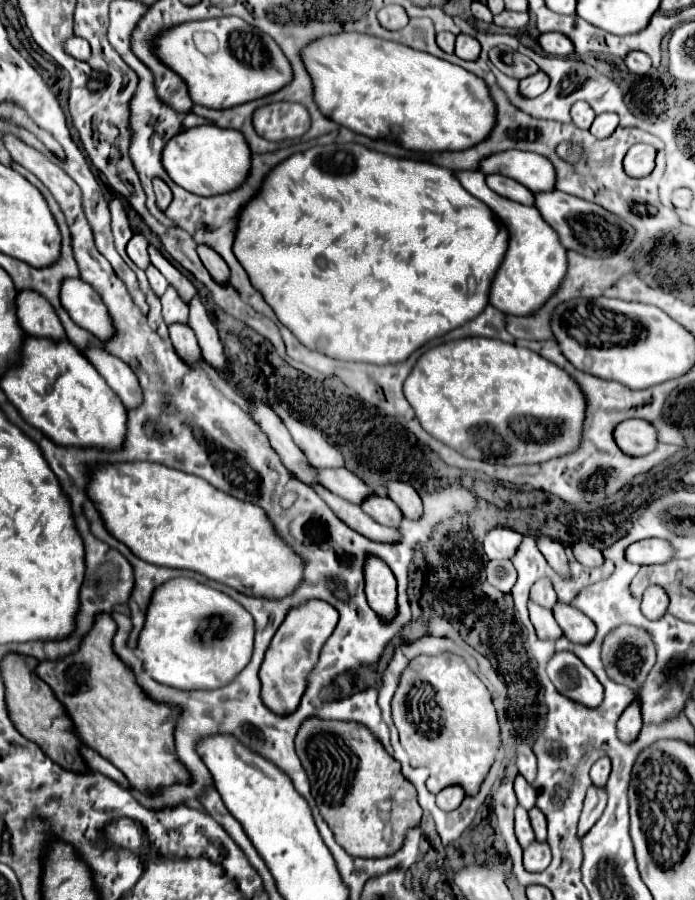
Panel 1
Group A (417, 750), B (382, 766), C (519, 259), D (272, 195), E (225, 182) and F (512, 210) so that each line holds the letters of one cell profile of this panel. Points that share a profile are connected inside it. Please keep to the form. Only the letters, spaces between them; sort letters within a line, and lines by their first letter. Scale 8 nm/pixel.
A
B
C F
D
E

